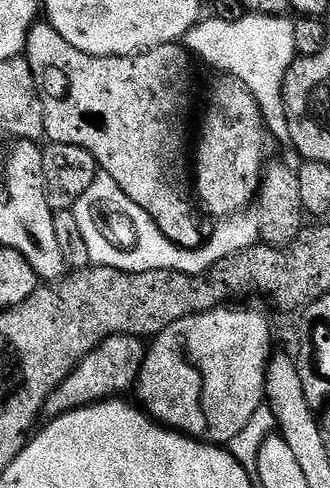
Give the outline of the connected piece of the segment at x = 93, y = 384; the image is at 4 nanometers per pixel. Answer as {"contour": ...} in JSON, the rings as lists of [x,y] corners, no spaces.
{"contour":[[[112,335],[107,337],[87,357],[77,362],[77,368],[68,375],[47,397],[44,414],[49,417],[65,415],[80,407],[90,407],[93,403],[124,396],[124,391],[134,386],[145,360],[147,343],[144,338],[135,335]]]}

